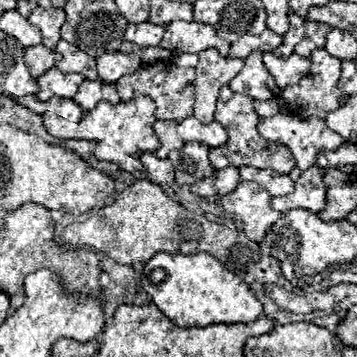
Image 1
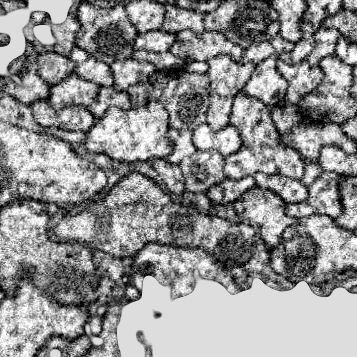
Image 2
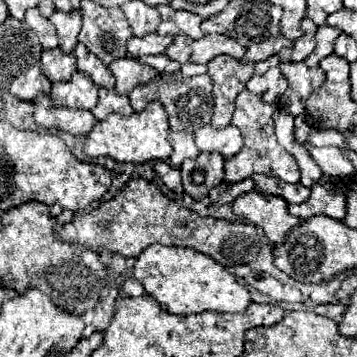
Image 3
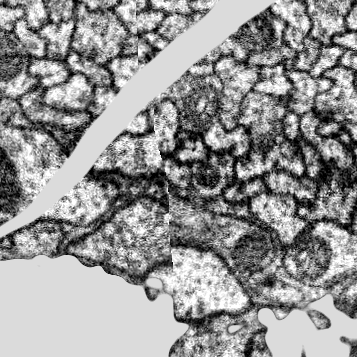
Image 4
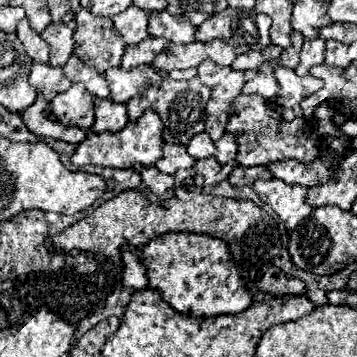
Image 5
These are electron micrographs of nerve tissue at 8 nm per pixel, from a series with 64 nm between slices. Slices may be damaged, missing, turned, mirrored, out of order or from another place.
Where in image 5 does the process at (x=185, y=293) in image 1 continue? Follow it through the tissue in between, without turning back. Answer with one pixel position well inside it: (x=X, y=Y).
(x=194, y=273)

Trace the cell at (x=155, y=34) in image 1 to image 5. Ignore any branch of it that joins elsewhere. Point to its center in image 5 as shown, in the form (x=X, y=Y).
(x=143, y=54)

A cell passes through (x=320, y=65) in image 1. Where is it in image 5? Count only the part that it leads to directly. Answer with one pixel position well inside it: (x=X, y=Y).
(x=354, y=92)

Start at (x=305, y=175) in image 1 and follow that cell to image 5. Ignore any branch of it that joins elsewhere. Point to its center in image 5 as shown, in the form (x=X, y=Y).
(x=352, y=177)

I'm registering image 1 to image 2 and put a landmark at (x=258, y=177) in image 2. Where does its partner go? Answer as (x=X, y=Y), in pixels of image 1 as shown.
(x=247, y=170)

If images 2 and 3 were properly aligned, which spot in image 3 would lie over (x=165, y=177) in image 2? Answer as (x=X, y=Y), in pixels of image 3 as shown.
(x=165, y=180)

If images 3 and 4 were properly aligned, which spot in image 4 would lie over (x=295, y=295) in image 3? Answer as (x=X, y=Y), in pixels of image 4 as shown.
(x=298, y=296)

